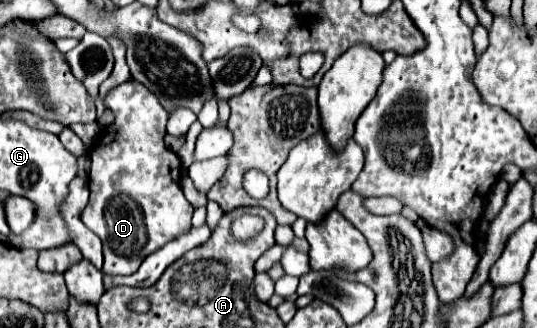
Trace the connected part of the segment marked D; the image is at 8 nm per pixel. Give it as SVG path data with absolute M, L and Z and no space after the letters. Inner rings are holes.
M125 81L107 93L105 105L113 111L115 121L105 127L99 139L87 149L87 155L91 159L91 199L83 211L83 223L103 241L103 273L131 275L139 269L147 255L161 249L165 243L183 235L191 227L191 217L195 209L185 199L179 185L183 169L181 159L177 157L177 153L167 149L163 141L169 115L159 105L159 99L155 99L155 95L151 95L151 91L147 91L147 87L143 87L139 81Z

